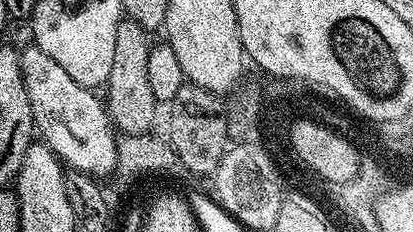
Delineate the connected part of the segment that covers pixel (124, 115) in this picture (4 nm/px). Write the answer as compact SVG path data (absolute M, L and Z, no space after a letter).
M122 19L119 31L115 31L115 60L111 62L111 75L107 82L107 108L110 122L125 135L150 132L159 109L155 95L151 95L151 82L147 76L147 55L151 48L149 37L150 30L128 19Z

